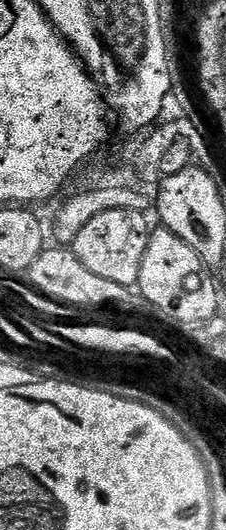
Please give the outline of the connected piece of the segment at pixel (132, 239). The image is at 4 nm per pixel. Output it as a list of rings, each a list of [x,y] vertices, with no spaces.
[[[117,208],[115,211],[100,212],[94,219],[83,225],[82,231],[75,236],[71,249],[83,265],[102,280],[112,280],[114,284],[123,284],[130,288],[137,286],[139,268],[143,268],[143,255],[151,233],[147,214],[143,211],[131,211]]]

